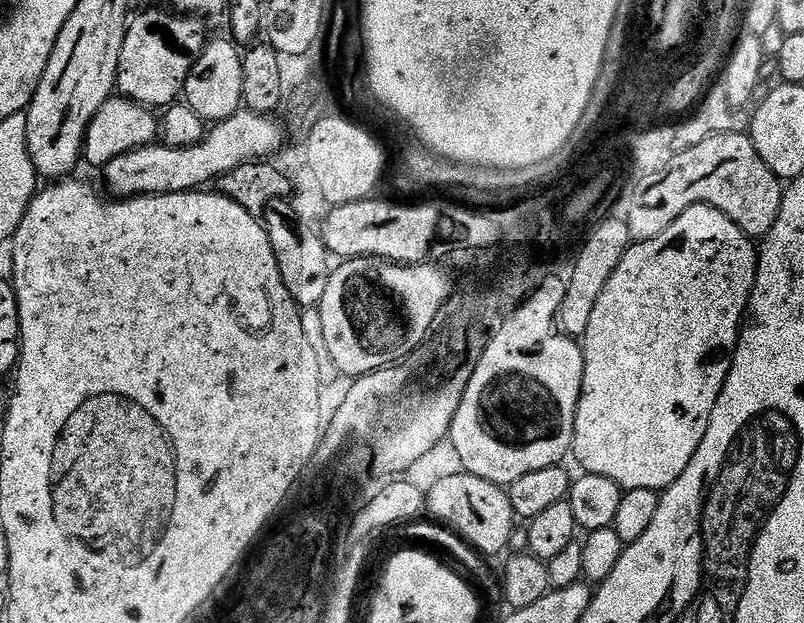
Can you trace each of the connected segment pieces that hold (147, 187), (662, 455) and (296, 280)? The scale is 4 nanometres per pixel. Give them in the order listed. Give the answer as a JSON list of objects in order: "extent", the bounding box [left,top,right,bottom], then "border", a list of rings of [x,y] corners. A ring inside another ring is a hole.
[{"extent":[102,110,286,198],"border":[[[241,110],[230,118],[215,121],[204,139],[189,148],[167,148],[153,142],[145,148],[135,148],[118,154],[102,169],[107,191],[116,198],[157,196],[171,192],[190,192],[203,189],[238,166],[264,162],[285,147],[286,129],[279,119],[268,114]],[[112,191],[112,192],[111,192]]]},{"extent":[570,204,758,492],"border":[[[695,204],[690,206],[690,210],[686,210],[681,216],[674,221],[668,229],[662,234],[658,234],[649,240],[642,240],[633,243],[626,250],[626,254],[618,262],[618,266],[614,270],[614,274],[610,274],[610,282],[606,282],[606,286],[602,290],[602,294],[598,297],[598,303],[594,305],[594,314],[590,314],[590,326],[586,326],[582,337],[582,347],[584,350],[584,377],[582,378],[582,390],[580,391],[580,401],[576,407],[576,417],[574,418],[574,438],[570,449],[571,455],[576,455],[576,460],[581,464],[583,471],[587,474],[598,474],[602,478],[610,478],[610,482],[614,482],[622,490],[650,490],[651,492],[660,492],[666,489],[677,480],[682,474],[682,470],[686,470],[686,466],[690,466],[690,458],[694,458],[694,454],[698,450],[698,446],[702,446],[702,438],[706,438],[706,426],[710,426],[710,414],[714,414],[714,402],[718,402],[718,394],[722,394],[726,378],[730,374],[730,366],[732,365],[732,356],[736,353],[736,343],[742,331],[742,325],[746,319],[748,311],[748,299],[752,296],[752,287],[756,281],[756,261],[758,259],[758,248],[754,243],[753,237],[747,236],[739,226],[730,218],[726,218],[726,214],[722,214],[722,210],[711,208],[708,204]]]},{"extent":[262,202,330,309],"border":[[[284,202],[271,204],[263,214],[262,223],[270,238],[270,246],[274,248],[274,258],[278,260],[278,270],[286,290],[290,290],[301,309],[315,309],[322,302],[322,294],[326,294],[330,275],[330,253],[324,247],[324,241],[311,227],[298,231],[292,209]]]}]

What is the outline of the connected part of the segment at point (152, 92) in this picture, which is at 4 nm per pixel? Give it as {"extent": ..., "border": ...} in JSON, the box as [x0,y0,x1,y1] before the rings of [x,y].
{"extent":[116,12,194,110],"border":[[[144,12],[141,16],[131,17],[124,33],[122,54],[116,71],[119,95],[152,110],[167,109],[181,99],[188,71],[194,63],[193,57],[183,56],[179,46],[168,37],[164,28],[176,28],[181,20],[179,15],[168,12]]]}

